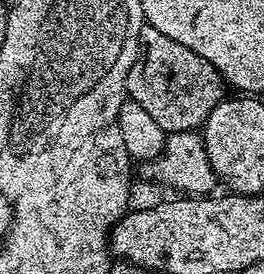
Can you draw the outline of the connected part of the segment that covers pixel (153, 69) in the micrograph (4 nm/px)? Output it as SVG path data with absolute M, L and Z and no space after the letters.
M145 25L140 34L140 44L142 47L140 56L133 64L128 77L127 97L131 101L142 104L142 108L146 108L146 113L169 135L184 131L199 131L210 116L210 112L214 112L217 104L226 97L224 77L214 68L214 64L202 60L198 52L190 52L186 44L178 44L178 40L170 40L170 36L158 32L158 28L153 26Z

